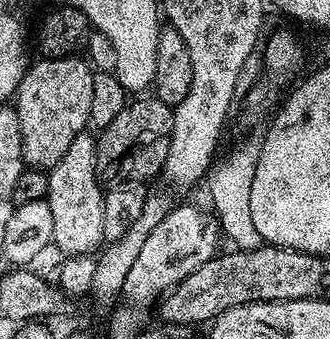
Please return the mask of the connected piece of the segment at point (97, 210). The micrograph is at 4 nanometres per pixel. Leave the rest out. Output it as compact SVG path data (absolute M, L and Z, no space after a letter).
M85 132L74 136L74 144L70 144L70 148L66 148L66 156L62 156L62 160L48 170L48 197L46 201L50 204L50 212L54 215L52 241L55 249L60 249L61 255L64 256L74 254L91 255L93 252L99 251L101 249L100 242L105 241L102 232L105 191L102 189L100 176L96 172L96 138L90 135L91 133Z

